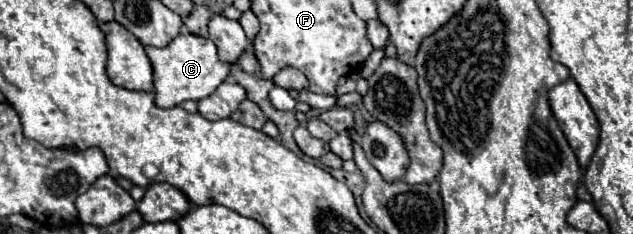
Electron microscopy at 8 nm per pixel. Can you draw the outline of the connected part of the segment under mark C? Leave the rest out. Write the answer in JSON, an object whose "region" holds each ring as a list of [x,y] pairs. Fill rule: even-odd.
{"region":[[[181,33],[167,47],[145,47],[155,71],[155,103],[159,107],[175,107],[183,101],[199,101],[209,97],[231,73],[231,65],[223,63],[211,39]]]}

